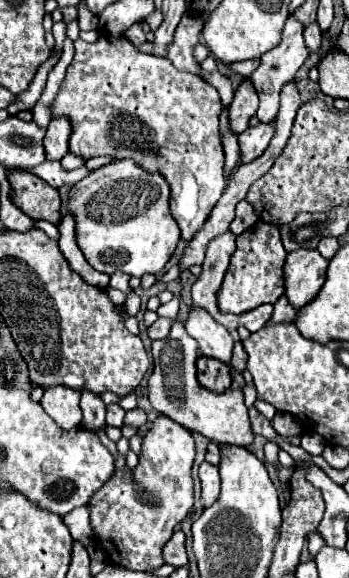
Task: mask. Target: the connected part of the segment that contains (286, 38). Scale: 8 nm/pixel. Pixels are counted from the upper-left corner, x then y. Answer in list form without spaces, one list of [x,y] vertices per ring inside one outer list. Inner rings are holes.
[[[289,16],[287,22],[285,22],[285,28],[283,28],[279,46],[275,46],[275,48],[269,50],[267,54],[263,54],[263,56],[261,56],[261,66],[249,76],[253,88],[255,88],[257,94],[259,94],[257,118],[259,118],[259,122],[263,122],[263,124],[269,124],[269,122],[275,120],[277,110],[279,110],[279,94],[281,94],[281,88],[283,88],[287,82],[293,82],[293,80],[295,80],[297,70],[303,66],[303,62],[305,62],[307,56],[309,56],[309,50],[307,50],[305,40],[303,40],[303,28],[305,28],[303,22],[299,22],[299,20],[295,20],[293,16]]]

